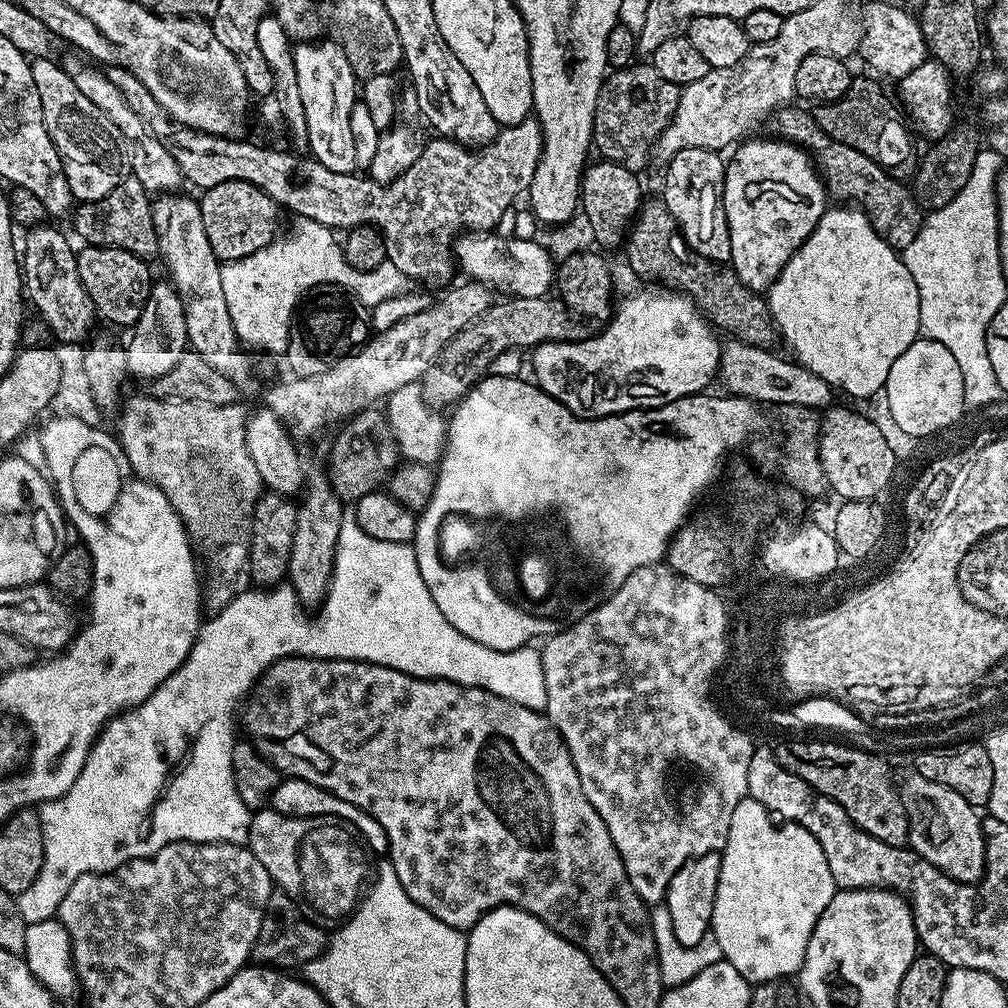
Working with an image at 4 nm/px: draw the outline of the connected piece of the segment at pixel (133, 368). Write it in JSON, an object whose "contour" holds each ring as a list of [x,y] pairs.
{"contour":[[[153,283],[150,294],[146,298],[146,306],[136,319],[131,329],[132,337],[126,343],[129,373],[143,382],[157,380],[164,374],[170,374],[174,366],[178,366],[178,358],[189,351],[190,345],[186,334],[186,314],[182,310],[182,298],[178,298],[176,289],[171,283]]]}

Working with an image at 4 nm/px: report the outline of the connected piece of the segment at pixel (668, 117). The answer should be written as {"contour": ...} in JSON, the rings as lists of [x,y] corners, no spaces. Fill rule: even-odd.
{"contour":[[[633,62],[626,68],[617,68],[615,70],[609,71],[604,77],[604,84],[600,88],[600,93],[598,94],[598,102],[594,106],[594,122],[592,123],[592,142],[595,151],[600,151],[599,155],[605,160],[613,160],[616,164],[621,164],[626,166],[631,172],[639,173],[640,168],[644,168],[647,164],[650,164],[650,157],[653,155],[653,148],[656,144],[656,140],[663,131],[666,130],[669,122],[674,118],[675,111],[678,110],[679,98],[681,94],[681,85],[675,84],[674,82],[666,82],[666,78],[662,78],[662,74],[658,74],[658,70],[654,70],[651,63],[644,62]]]}

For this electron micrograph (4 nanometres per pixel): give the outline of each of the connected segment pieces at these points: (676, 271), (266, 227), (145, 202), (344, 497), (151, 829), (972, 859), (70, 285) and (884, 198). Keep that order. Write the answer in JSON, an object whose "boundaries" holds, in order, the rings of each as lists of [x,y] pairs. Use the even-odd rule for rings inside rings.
{"boundaries":[[[[648,198],[641,203],[626,236],[627,248],[628,264],[638,275],[652,275],[656,279],[653,281],[663,282],[689,296],[704,313],[704,319],[721,333],[729,332],[729,337],[759,348],[775,345],[772,343],[778,340],[778,329],[768,313],[767,299],[761,293],[750,291],[728,264],[719,264],[693,252],[663,199]]],[[[218,182],[218,186],[210,186],[203,189],[199,197],[200,213],[202,214],[202,226],[206,226],[206,238],[210,242],[210,250],[214,250],[217,260],[227,262],[229,260],[241,260],[258,250],[268,247],[273,240],[277,239],[276,227],[280,224],[281,209],[258,186],[250,182]]],[[[128,175],[119,186],[110,190],[110,194],[106,194],[102,198],[77,203],[74,208],[75,216],[76,232],[84,239],[85,245],[93,248],[121,248],[130,254],[139,256],[145,262],[151,261],[151,256],[155,257],[159,253],[158,234],[152,217],[152,200],[150,194],[144,189],[142,182],[138,182],[136,176]]],[[[376,406],[365,408],[363,412],[357,412],[343,421],[339,429],[341,432],[328,452],[328,481],[341,502],[355,502],[366,494],[381,491],[401,459],[388,417],[378,409]]],[[[346,518],[342,522],[342,530],[338,530],[338,546],[334,554],[332,581],[328,587],[328,593],[324,596],[324,603],[319,605],[317,612],[320,613],[313,620],[304,616],[305,609],[302,607],[300,599],[296,597],[292,585],[287,582],[268,586],[263,590],[252,591],[256,592],[237,591],[233,595],[232,601],[222,611],[215,613],[213,618],[208,618],[212,620],[205,619],[201,623],[200,634],[196,637],[194,646],[188,657],[182,662],[182,666],[178,666],[178,670],[174,670],[174,674],[170,674],[170,678],[166,678],[166,682],[162,682],[162,686],[158,686],[158,690],[154,694],[150,694],[150,698],[146,698],[146,702],[142,702],[137,708],[129,708],[127,712],[113,716],[105,724],[95,742],[92,743],[90,754],[82,766],[82,774],[78,774],[74,786],[70,786],[70,790],[66,790],[66,794],[62,794],[57,800],[46,800],[39,805],[42,842],[44,843],[42,870],[36,881],[26,890],[22,890],[16,897],[18,910],[28,925],[53,919],[59,913],[62,898],[66,898],[70,886],[74,886],[74,882],[78,882],[78,878],[91,872],[112,872],[118,866],[129,864],[132,860],[146,860],[158,850],[166,847],[167,844],[173,844],[179,840],[189,840],[192,844],[239,845],[243,845],[247,841],[250,809],[242,802],[242,798],[238,798],[238,790],[234,786],[234,774],[230,762],[234,743],[232,715],[235,712],[237,715],[242,701],[255,688],[256,681],[263,676],[264,671],[274,662],[285,660],[287,656],[313,656],[319,660],[365,660],[367,664],[381,664],[387,668],[405,672],[408,676],[420,676],[423,680],[449,680],[455,684],[461,684],[463,688],[484,688],[490,694],[500,696],[518,706],[537,710],[546,709],[546,678],[542,670],[540,652],[535,647],[525,646],[517,652],[499,652],[498,650],[490,650],[486,646],[458,634],[458,630],[450,622],[446,622],[442,610],[438,608],[426,586],[426,582],[422,582],[422,574],[418,568],[418,562],[414,558],[413,545],[399,544],[398,542],[378,542],[378,538],[370,538],[370,534],[366,534],[366,530],[362,530],[362,526],[358,526],[358,522],[354,518]]],[[[914,770],[899,777],[900,802],[908,814],[907,847],[930,862],[942,874],[959,884],[979,884],[984,876],[986,846],[984,844],[984,821],[977,805],[966,802],[958,790],[942,786],[942,782],[930,782]]],[[[29,227],[22,240],[22,283],[29,305],[36,307],[44,324],[64,344],[80,344],[93,335],[92,323],[98,320],[90,294],[78,278],[77,249],[56,228]]],[[[785,106],[775,113],[775,135],[811,153],[827,195],[836,199],[833,201],[851,202],[867,212],[876,233],[892,248],[902,250],[910,246],[922,223],[922,209],[911,187],[903,180],[895,180],[878,162],[866,158],[866,154],[858,154],[858,150],[834,142],[820,129],[811,111],[803,112],[794,107]]]]}

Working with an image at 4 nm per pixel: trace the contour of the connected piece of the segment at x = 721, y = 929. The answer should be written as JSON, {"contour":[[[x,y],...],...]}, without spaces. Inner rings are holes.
{"contour":[[[749,796],[734,808],[727,844],[720,856],[719,882],[710,921],[711,933],[720,944],[723,959],[752,986],[787,979],[801,968],[803,962],[805,965],[814,926],[838,891],[818,840],[801,824],[789,821],[776,825],[772,820],[771,813]]]}

